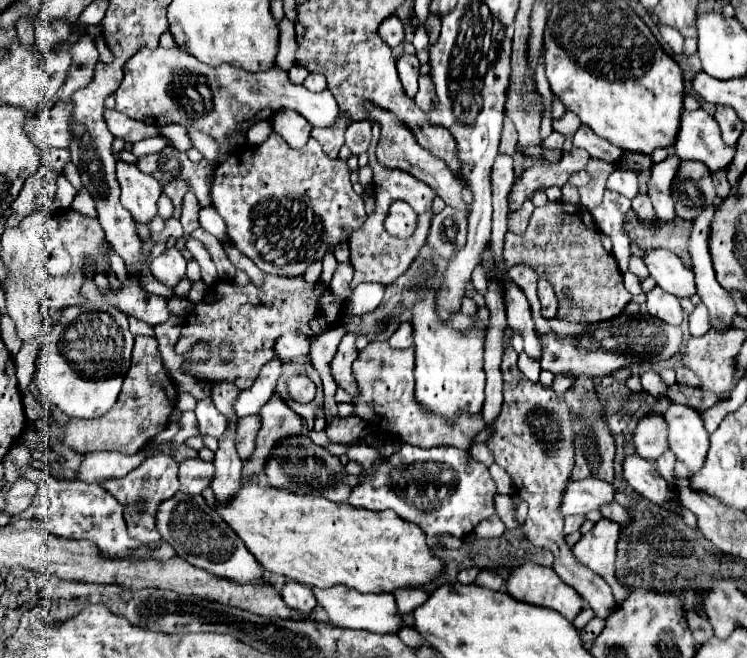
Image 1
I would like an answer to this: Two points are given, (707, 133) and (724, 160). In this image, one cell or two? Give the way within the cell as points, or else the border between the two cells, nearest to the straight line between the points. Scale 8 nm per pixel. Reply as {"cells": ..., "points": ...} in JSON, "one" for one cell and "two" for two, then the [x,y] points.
{"cells":"one","points":[[717,147]]}

